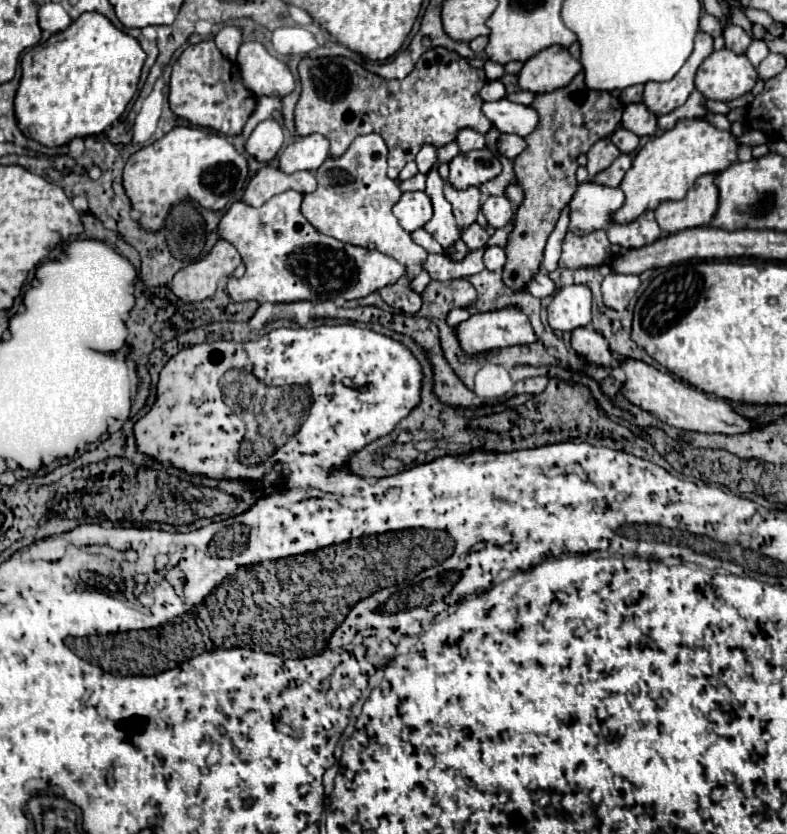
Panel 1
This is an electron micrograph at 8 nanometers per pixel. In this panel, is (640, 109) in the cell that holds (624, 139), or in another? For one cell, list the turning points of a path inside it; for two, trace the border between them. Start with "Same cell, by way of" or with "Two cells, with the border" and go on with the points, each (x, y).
Two cells, with the border (621, 127), (626, 128), (626, 130), (630, 130), (630, 132), (633, 132), (634, 134), (636, 134), (636, 136), (639, 136), (641, 139)

